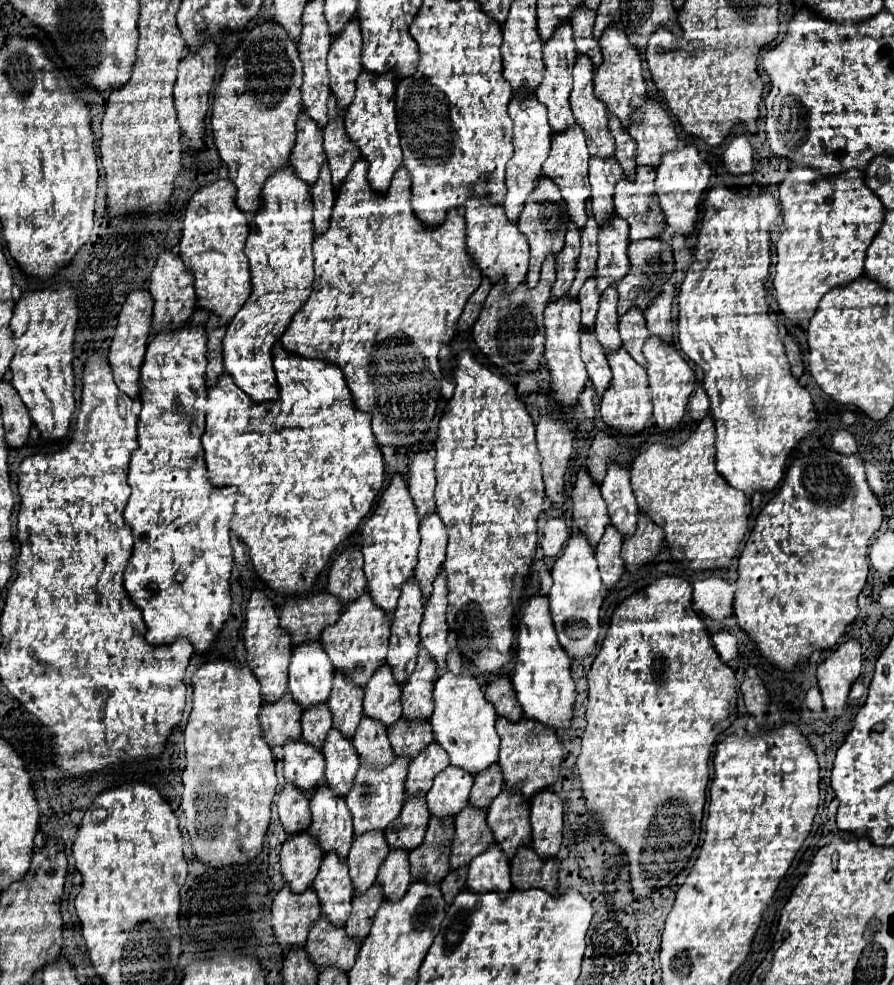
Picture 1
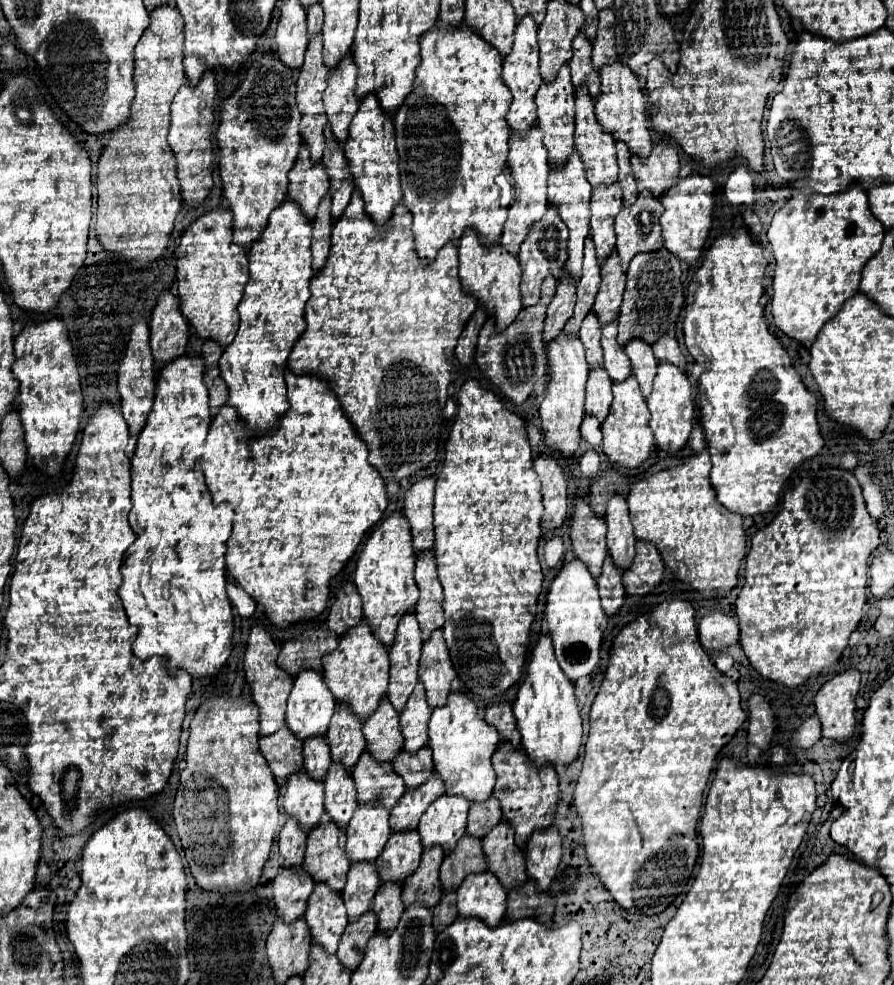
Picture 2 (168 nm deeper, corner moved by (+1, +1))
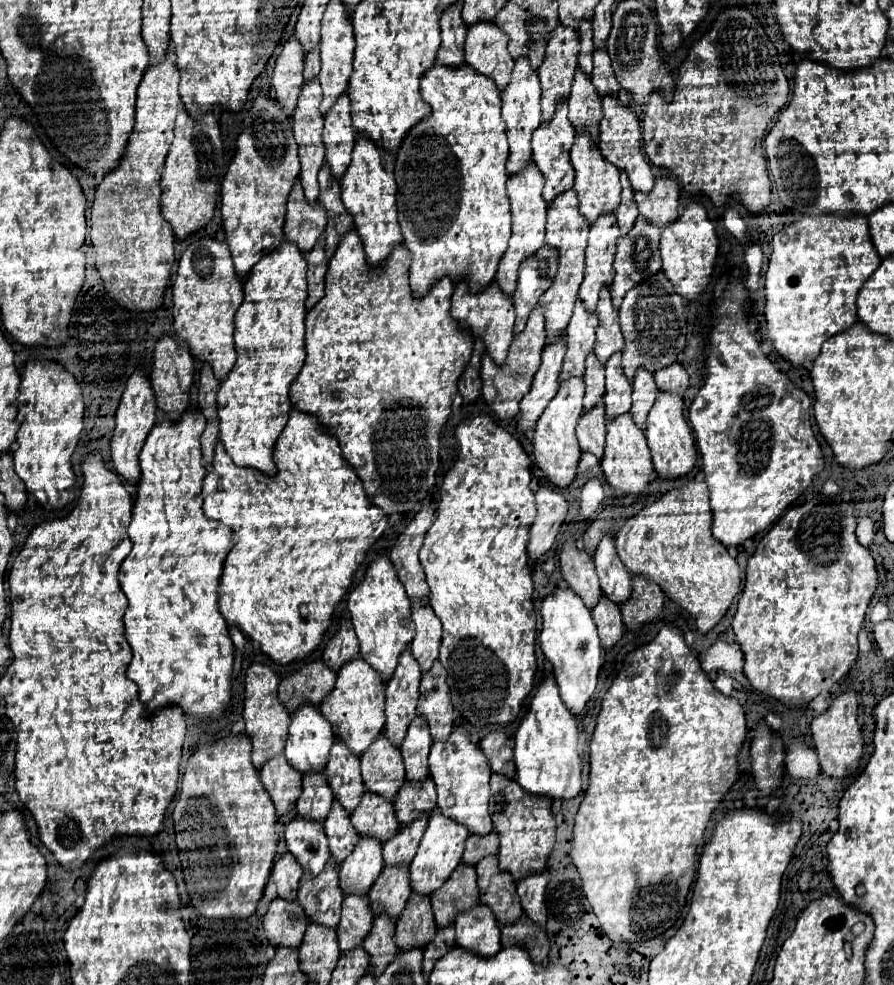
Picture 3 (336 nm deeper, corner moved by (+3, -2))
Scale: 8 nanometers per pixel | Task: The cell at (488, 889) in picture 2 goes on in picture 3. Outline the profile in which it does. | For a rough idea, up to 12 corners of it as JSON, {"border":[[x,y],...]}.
{"border":[[483,903],[455,917],[457,943],[487,957],[501,949],[497,919]]}

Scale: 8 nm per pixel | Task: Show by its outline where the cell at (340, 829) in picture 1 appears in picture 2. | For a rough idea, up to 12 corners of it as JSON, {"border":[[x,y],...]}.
{"border":[[321,824],[307,836],[303,870],[343,892],[351,862],[345,832]]}

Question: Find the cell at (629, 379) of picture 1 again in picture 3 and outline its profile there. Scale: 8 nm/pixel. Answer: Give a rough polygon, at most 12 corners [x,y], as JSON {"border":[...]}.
{"border":[[631,413],[607,419],[601,465],[619,493],[657,477]]}

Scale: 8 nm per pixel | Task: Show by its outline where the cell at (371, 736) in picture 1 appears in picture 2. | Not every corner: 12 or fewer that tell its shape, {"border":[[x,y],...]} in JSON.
{"border":[[365,752],[353,782],[359,804],[393,810],[405,792],[391,764]]}

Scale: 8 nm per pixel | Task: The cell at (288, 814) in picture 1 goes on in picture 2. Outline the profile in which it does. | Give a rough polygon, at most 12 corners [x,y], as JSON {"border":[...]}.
{"border":[[287,818],[279,834],[285,868],[299,868],[307,834]]}

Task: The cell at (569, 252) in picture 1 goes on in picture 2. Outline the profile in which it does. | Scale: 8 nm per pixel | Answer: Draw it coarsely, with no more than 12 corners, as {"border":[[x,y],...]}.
{"border":[[567,276],[559,280],[549,304],[543,342],[561,334],[573,316],[575,288]]}

